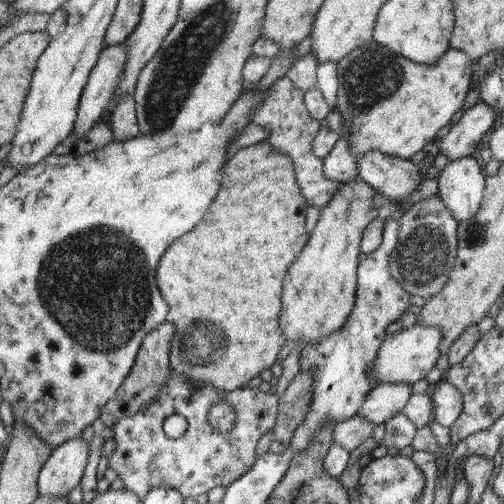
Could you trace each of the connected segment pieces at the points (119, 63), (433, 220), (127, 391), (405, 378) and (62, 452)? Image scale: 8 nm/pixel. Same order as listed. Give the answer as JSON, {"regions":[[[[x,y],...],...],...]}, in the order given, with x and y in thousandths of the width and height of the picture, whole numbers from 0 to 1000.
{"regions":[[[[250,85],[208,91],[200,99],[161,183],[147,254],[155,274],[163,274],[187,246],[200,242],[202,222],[226,190],[250,121]]],[[[865,385],[802,421],[794,435],[794,460],[786,492],[774,502],[772,534],[778,552],[815,585],[845,595],[871,581],[897,540],[907,510],[907,437]]],[[[337,639],[313,647],[300,655],[282,675],[274,692],[266,722],[242,756],[238,770],[230,774],[226,790],[214,792],[214,798],[198,815],[198,833],[214,849],[222,849],[234,831],[246,825],[262,825],[280,810],[292,808],[302,792],[317,778],[327,764],[333,748],[339,748],[339,726],[335,722],[337,675],[345,667],[345,647]]],[[[829,643],[810,649],[806,655],[796,653],[794,657],[786,657],[786,661],[770,663],[754,685],[742,726],[736,734],[736,744],[748,758],[744,766],[754,760],[810,760],[817,766],[821,758],[829,758],[829,754],[837,754],[837,750],[845,752],[845,742],[865,726],[865,716],[873,706],[871,683],[877,669],[879,663],[873,649],[837,647]]],[[[163,869],[123,877],[79,933],[75,988],[131,988],[161,960],[177,909],[177,887]]]]}

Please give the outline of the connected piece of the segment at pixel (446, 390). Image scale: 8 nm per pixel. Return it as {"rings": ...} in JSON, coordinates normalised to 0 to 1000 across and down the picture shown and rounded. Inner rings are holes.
{"rings":[[[885,754],[869,756],[851,774],[859,798],[859,829],[883,849],[897,849],[919,812],[915,778]]]}

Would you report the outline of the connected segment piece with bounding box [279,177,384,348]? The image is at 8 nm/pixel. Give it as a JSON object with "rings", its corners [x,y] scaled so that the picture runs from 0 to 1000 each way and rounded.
{"rings":[[[714,351],[700,359],[675,363],[669,379],[653,393],[643,417],[633,425],[631,440],[613,464],[607,488],[595,498],[591,516],[583,516],[563,552],[560,579],[560,623],[556,651],[569,675],[607,685],[635,679],[637,671],[675,655],[688,637],[706,599],[710,504],[716,500],[716,472],[722,454],[748,433],[752,413],[762,401],[762,387],[738,373]]]}

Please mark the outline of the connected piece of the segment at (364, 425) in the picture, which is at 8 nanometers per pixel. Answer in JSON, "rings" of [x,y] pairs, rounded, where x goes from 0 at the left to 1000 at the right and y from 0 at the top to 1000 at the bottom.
{"rings":[[[702,825],[667,839],[661,853],[661,881],[679,885],[687,897],[710,889],[728,869],[740,865],[742,847],[718,825]]]}

